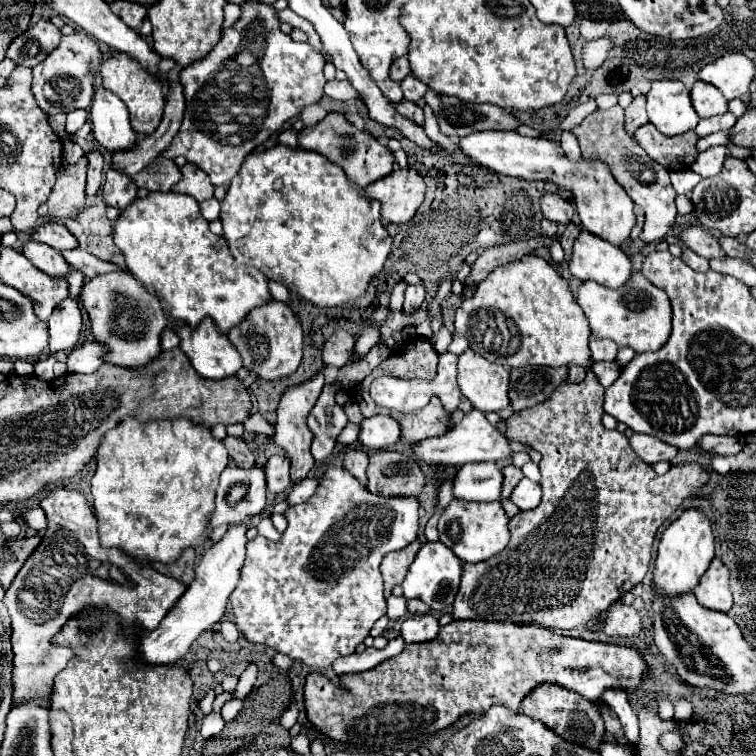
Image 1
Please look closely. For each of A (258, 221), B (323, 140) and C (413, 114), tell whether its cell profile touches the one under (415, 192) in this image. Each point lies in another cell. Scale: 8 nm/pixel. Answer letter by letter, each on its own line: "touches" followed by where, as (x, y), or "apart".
A: touches (378, 201)
B: touches (379, 178)
C: apart

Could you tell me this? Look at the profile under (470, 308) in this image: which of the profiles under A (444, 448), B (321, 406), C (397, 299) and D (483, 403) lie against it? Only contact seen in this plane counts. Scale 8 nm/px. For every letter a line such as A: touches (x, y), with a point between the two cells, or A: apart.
A: apart
B: apart
C: apart
D: touches (487, 358)

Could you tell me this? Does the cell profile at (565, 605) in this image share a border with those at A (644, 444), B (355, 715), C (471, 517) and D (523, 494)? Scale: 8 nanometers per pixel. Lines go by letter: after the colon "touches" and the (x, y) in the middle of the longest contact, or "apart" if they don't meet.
A: touches (638, 454)
B: touches (505, 620)
C: touches (496, 554)
D: touches (539, 501)

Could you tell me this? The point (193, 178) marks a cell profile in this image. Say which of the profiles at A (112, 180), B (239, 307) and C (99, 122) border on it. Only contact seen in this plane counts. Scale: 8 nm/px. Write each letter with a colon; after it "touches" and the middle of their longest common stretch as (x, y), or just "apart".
A: apart
B: touches (186, 194)
C: apart

